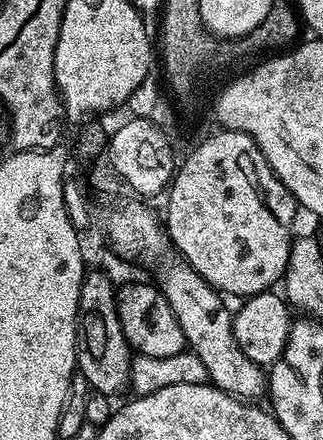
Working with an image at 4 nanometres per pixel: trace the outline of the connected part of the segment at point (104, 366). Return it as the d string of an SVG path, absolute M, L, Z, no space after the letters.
M90 270L79 289L77 310L77 371L93 391L116 397L124 387L130 386L129 374L135 355L121 328L117 312L117 293L112 283L101 271Z

